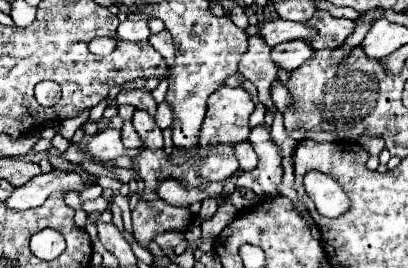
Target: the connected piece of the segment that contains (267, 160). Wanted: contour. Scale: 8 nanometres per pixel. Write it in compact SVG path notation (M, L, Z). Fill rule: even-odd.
M256 126L250 132L248 138L260 158L258 166L252 172L244 172L238 176L236 188L254 188L254 192L266 200L266 198L278 198L278 186L282 182L282 156L278 148L274 146L270 138L270 130L266 126Z

